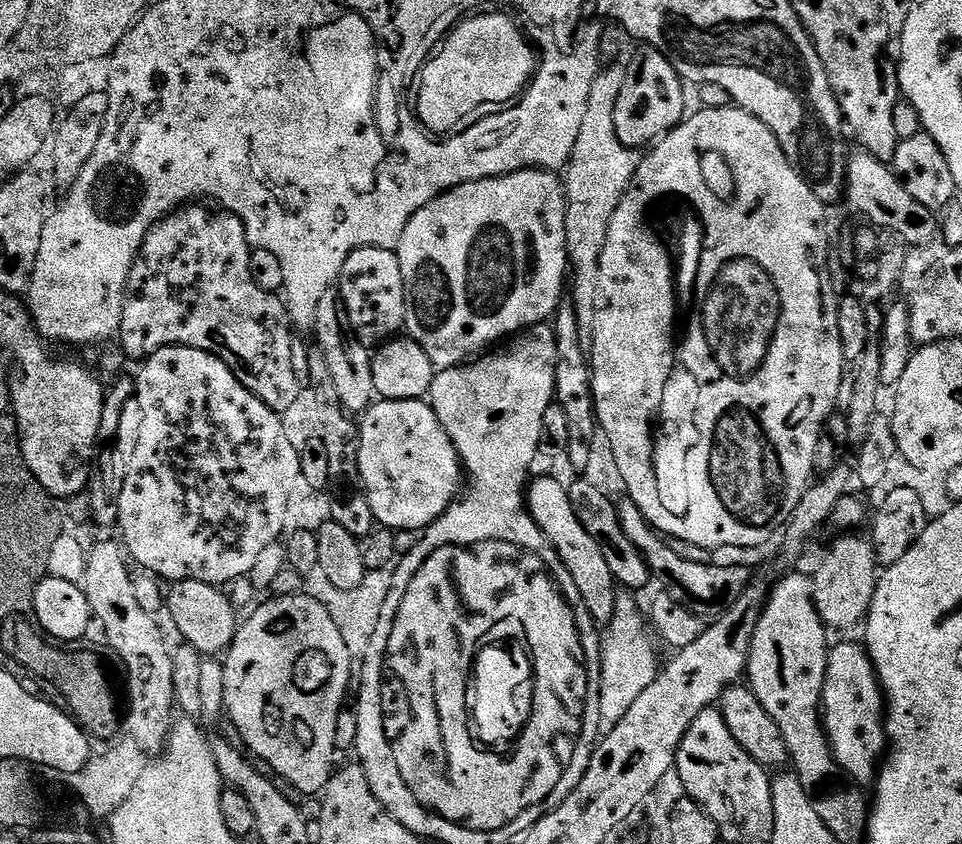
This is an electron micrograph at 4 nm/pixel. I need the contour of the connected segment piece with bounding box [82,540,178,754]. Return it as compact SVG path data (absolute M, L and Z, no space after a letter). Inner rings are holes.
M108 540L87 553L88 569L82 583L93 617L104 623L108 644L120 655L128 671L128 708L126 704L126 732L137 740L145 753L159 753L173 727L172 711L178 705L174 686L173 653L164 641L164 632L156 625L157 617L142 610L135 597L133 573L128 573L129 561L119 543Z

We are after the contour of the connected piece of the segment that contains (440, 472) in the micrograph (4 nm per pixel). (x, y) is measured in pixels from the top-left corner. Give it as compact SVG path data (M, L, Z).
M377 399L359 421L358 467L364 491L376 515L377 525L385 529L426 530L440 519L461 495L462 463L452 439L434 414L431 403L424 400Z

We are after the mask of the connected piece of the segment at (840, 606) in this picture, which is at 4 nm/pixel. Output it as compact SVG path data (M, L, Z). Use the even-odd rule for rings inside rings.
M844 534L832 548L832 553L824 560L820 573L814 576L812 597L816 599L816 609L829 629L852 628L865 623L872 599L876 593L878 579L878 561L872 549L871 539ZM877 568L877 572L876 572Z

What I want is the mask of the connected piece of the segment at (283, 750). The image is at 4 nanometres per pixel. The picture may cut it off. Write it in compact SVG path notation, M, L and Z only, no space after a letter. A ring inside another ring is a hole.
M309 594L302 596L280 596L277 600L268 600L248 621L241 623L236 629L236 637L233 638L232 644L228 647L226 655L223 657L224 665L224 707L223 711L228 712L228 716L232 719L232 724L236 727L238 735L244 739L243 747L260 760L265 760L282 779L288 784L293 784L300 792L312 796L323 793L326 785L330 782L334 771L332 763L336 760L336 752L338 753L338 745L336 742L336 731L338 730L338 718L341 712L345 711L346 704L344 699L348 696L348 687L353 687L354 672L352 676L352 664L354 657L348 649L346 639L343 638L342 631L338 628L336 617L328 604L316 601Z

